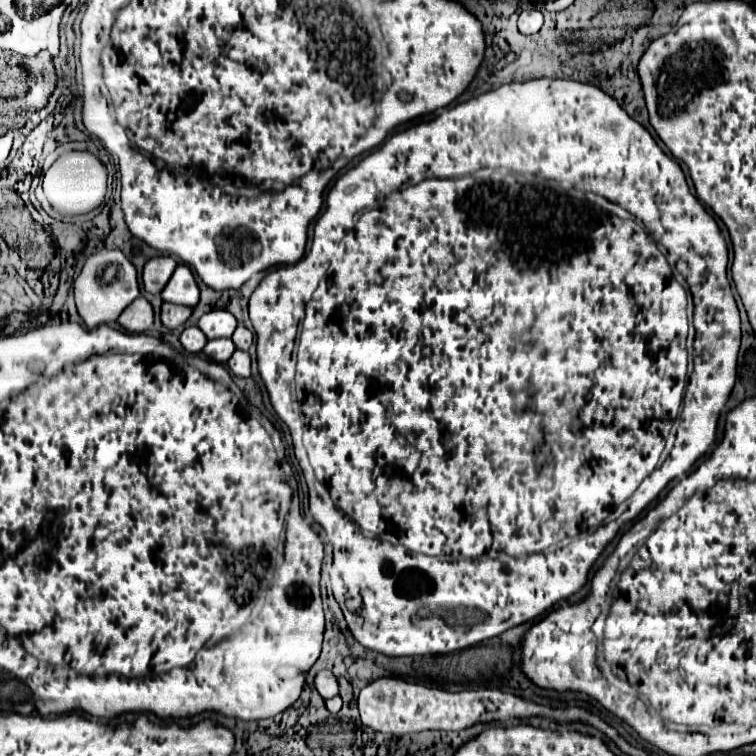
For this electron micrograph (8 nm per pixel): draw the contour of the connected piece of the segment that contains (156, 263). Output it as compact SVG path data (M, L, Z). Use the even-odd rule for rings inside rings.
M156 256L156 258L148 260L144 266L144 272L142 272L142 282L144 282L146 292L160 294L164 290L166 282L170 280L176 264L178 262L172 256Z

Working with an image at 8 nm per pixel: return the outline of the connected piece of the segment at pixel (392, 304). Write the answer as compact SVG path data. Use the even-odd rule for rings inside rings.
M538 78L538 80L528 80L528 82L512 82L512 84L504 84L504 86L502 86L502 88L496 88L496 90L490 90L490 92L486 92L486 94L480 94L480 96L476 96L476 98L472 98L472 100L466 100L466 102L460 102L460 104L458 104L458 106L454 106L454 108L448 108L448 110L444 110L444 112L442 112L442 114L438 114L438 116L436 116L436 118L432 118L432 120L428 120L428 122L420 122L420 124L414 124L414 126L408 126L408 128L404 128L404 130L398 130L398 132L394 132L394 134L392 134L392 136L390 136L390 138L388 138L388 140L386 140L386 142L384 142L384 144L380 144L380 146L378 146L378 150L376 150L376 152L372 152L372 154L368 154L368 156L364 156L364 158L362 158L362 160L360 160L360 162L358 162L358 164L356 164L356 166L354 166L354 168L350 168L350 170L348 170L348 172L344 172L344 174L342 174L342 176L340 176L340 178L338 178L338 180L336 180L336 182L334 182L334 186L332 186L332 188L330 188L330 192L328 192L328 196L326 196L326 208L324 208L324 212L322 212L322 214L320 214L320 218L318 218L318 220L316 220L316 230L314 230L314 238L312 238L312 246L310 246L310 250L308 250L308 252L306 252L306 256L304 256L304 258L302 258L302 260L298 260L298 262L294 262L294 264L286 264L286 266L280 266L280 268L276 268L276 270L272 270L272 272L270 272L270 274L266 274L266 276L264 276L264 278L262 278L262 282L260 282L260 284L258 284L258 288L256 288L256 290L254 290L254 294L252 294L252 298L250 298L250 320L252 320L252 326L254 326L254 330L256 330L256 336L258 336L258 342L256 342L256 354L258 354L258 370L260 370L260 376L262 376L262 380L264 380L264 384L266 384L266 390L268 390L268 394L270 394L270 402L272 402L272 406L274 406L274 410L276 410L276 414L278 414L278 416L280 416L280 418L282 418L282 420L284 420L284 422L286 422L286 424L288 424L288 428L290 428L290 434L292 434L292 443L293 443L293 446L294 446L294 447L295 447L295 446L297 446L297 445L301 445L301 444L302 444L302 445L303 445L303 446L304 446L304 448L305 448L305 450L306 450L306 454L307 454L307 456L308 456L308 460L309 460L309 462L310 462L310 465L311 465L311 467L312 467L312 469L313 469L313 471L314 471L314 474L312 474L312 480L306 480L306 484L308 484L308 490L310 490L310 514L312 514L312 518L314 518L314 520L316 520L316 522L318 522L318 524L320 524L320 526L322 526L322 528L326 528L326 532L332 532L332 534L326 534L326 536L328 536L328 540L330 540L330 544L332 544L332 548L334 548L334 562L332 562L332 568L330 568L330 584L332 584L332 592L334 592L334 598L336 598L336 602L338 602L338 604L340 604L340 608L342 608L342 612L344 612L344 616L346 616L346 622L348 622L348 628L350 628L350 632L352 632L352 636L354 636L354 638L356 638L356 640L358 640L358 642L360 642L360 644L362 644L362 646L364 646L364 648L368 648L368 650L374 650L374 652L380 652L380 654L386 654L386 656L426 656L426 654L452 654L452 652L458 652L458 650L464 650L464 648L468 648L468 646L474 646L474 644L478 644L478 642L482 642L482 640L488 640L488 638L494 638L494 636L500 636L500 634L502 634L502 632L506 632L506 630L510 630L510 628L514 628L514 626L520 626L520 624L524 624L524 622L528 622L528 620L532 620L532 618L536 618L536 616L540 616L540 614L544 614L544 612L548 612L548 610L550 610L550 608L554 608L554 606L556 606L556 604L560 604L560 602L562 602L562 600L568 600L568 598L572 598L572 596L574 596L574 594L578 594L578 592L580 592L580 590L582 590L582 588L584 588L584 586L586 586L586 582L588 582L588 572L590 572L590 570L592 570L592 566L594 566L594 564L596 564L596 560L598 560L598 558L600 558L600 554L602 554L602 552L604 552L604 550L606 550L606 546L608 546L608 544L610 544L610 542L612 542L612 540L614 540L614 538L616 538L616 534L618 534L618 530L620 530L620 526L622 526L622 524L626 524L626 523L628 523L628 522L630 522L630 521L633 521L633 520L634 520L634 519L635 519L635 518L637 518L637 517L639 517L639 515L640 515L640 514L641 514L641 512L642 512L642 510L645 510L645 509L646 509L646 508L648 508L648 506L650 506L650 504L652 504L652 502L654 502L654 501L655 501L655 500L657 500L657 499L658 499L658 497L659 497L659 494L660 494L660 492L662 492L662 490L664 490L664 488L666 488L666 486L668 486L668 484L670 484L670 482L672 482L672 480L674 480L674 478L678 478L678 476L684 476L684 474L686 474L686 472L688 472L688 470L690 470L690 468L692 468L692 466L694 466L694 464L696 464L696 462L698 462L698 460L700 460L700 458L702 458L702 456L704 456L704 454L706 454L706 452L708 452L708 450L710 450L710 446L712 446L712 444L714 444L714 442L716 442L716 430L718 430L718 418L720 418L720 412L722 412L722 410L724 410L724 406L726 406L726 402L728 402L728 398L730 398L730 392L732 392L732 388L734 388L734 382L736 382L736 362L738 362L738 350L740 350L740 344L741 344L741 336L742 336L742 333L741 333L741 323L740 323L740 316L738 316L738 308L736 308L736 302L734 302L734 296L732 296L732 290L730 290L730 282L728 282L728 272L726 272L726 266L728 266L728 248L726 248L726 242L724 242L724 238L722 238L722 234L720 234L720 228L718 228L718 224L716 224L716 220L714 220L714 218L712 218L712 216L710 216L710 214L708 214L708 212L706 212L706 208L704 208L704 206L702 206L702 204L700 204L700 202L698 202L698 198L696 198L696 196L692 196L692 194L690 194L690 188L688 188L688 184L686 184L686 176L684 176L684 172L682 172L682 168L680 168L680 166L678 166L678 162L676 162L676 160L672 160L672 158L670 158L670 156L666 156L666 154L664 154L664 152L662 152L662 150L660 150L660 146L658 146L658 144L656 144L656 142L654 142L654 138L652 138L652 136L650 136L650 132L648 132L648 130L646 130L646 128L644 128L644 126L642 126L642 124L638 124L638 122L636 122L636 120L634 120L634 118L630 118L630 116L628 116L628 114L626 114L626 110L624 110L624 108L622 108L622 106L620 106L620 104L618 104L618 102L616 102L616 100L614 100L614 98L612 98L612 96L608 96L608 94L606 94L606 92L602 92L602 90L600 90L600 88L598 88L598 86L594 86L594 84L582 84L582 82L576 82L576 80L558 80L558 78L554 78L554 80L552 80L552 78ZM502 182L504 182L504 184L506 184L506 182L508 182L508 184L506 184L506 186L507 186L507 187L508 187L508 189L509 189L509 191L510 191L510 192L504 192L504 188L502 188ZM514 183L518 183L518 184L516 184L516 186L522 186L522 185L525 185L525 184L528 184L528 185L533 185L533 187L534 187L534 190L518 190L518 188L516 188L516 190L510 190L510 186L514 186ZM596 202L610 202L610 204L618 204L618 206L620 206L620 208L624 208L624 210L628 210L628 212L630 212L630 214L632 214L632 216L636 216L636 218L638 218L638 220L642 220L642 222L644 222L644 226L646 226L646 228L648 228L648 232L652 232L652 234L648 234L648 232L646 232L646 230L644 230L644 228L642 228L642 226L638 226L638 224L636 224L636 222L634 222L634 220L632 220L632 218L620 218L620 216L616 216L616 212L612 212L612 210L610 210L610 208L602 208L602 206L600 206L600 204L596 204ZM558 204L560 204L560 206L578 206L578 204L596 204L596 206L594 206L594 208L592 208L592 210L590 210L590 212L588 212L588 214L586 214L586 220L584 220L584 230L576 230L576 226L572 226L572 218L560 218L560 222L558 222L558 218L554 218L554 216L550 216L550 226L548 226L548 212L544 212L544 222L542 222L542 210L558 210ZM674 273L676 273L676 275L677 275L677 274L679 274L679 275L680 275L680 276L679 276L679 277L680 277L680 278L681 278L681 282L682 282L682 284L683 284L683 285L684 285L684 286L688 286L688 287L686 287L686 288L687 288L687 289L688 289L688 290L689 290L689 292L690 292L690 294L692 294L692 302L694 302L694 320L692 320L692 324L694 324L694 328L696 328L696 338L694 338L694 372L692 372L692 374L690 374L690 378L688 378L688 380L686 380L686 368L688 368L688 352L686 352L686 336L688 336L688 316L686 316L686 310L688 310L688 294L686 294L686 288L684 288L684 286L682 286L682 284L680 284L680 280L678 280L678 278L676 278L676 276L674 276ZM300 322L302 322L302 332L300 332L300 344L298 344L298 352L296 352L296 364L294 364L294 340L296 340L296 332L298 332L298 324L300 324ZM676 418L678 418L678 432L676 432L676 442L674 442L674 446L672 446L672 450L670 450L670 454L668 454L668 458L666 458L666 460L664 460L664 462L662 462L662 466L658 466L658 460L660 460L660 454L662 454L662 450L664 450L664 444L666 444L666 438L668 438L668 434L670 434L670 428L672 428L672 422L674 422L674 420L676 420ZM336 508L338 508L338 510L342 510L342 514L344 514L344 522L342 522L342 524L338 524L338 522L336 522L336 520L338 520L338 510L336 510ZM420 554L424 554L424 556L430 556L430 558L444 558L444 560L422 560L422 556L420 556ZM356 598L360 598L360 600L362 600L362 610L360 610L360 618L358 618L358 620L356 620L356 616L354 616L354 614L352 614L352 612L350 612L350 610L348 610L348 608L346 608L346 600L356 600ZM476 618L480 618L480 622L478 622L478 624L476 624L476 626L478 626L478 628L476 628L476 630L468 630L468 626L472 626L472 622L476 622ZM448 622L452 622L452 626L456 626L456 630L460 630L460 632L464 632L464 630L466 630L466 632L470 632L470 636L464 636L464 634L462 634L462 636L460 636L460 632L454 632L454 630L452 630L452 628L448 628Z

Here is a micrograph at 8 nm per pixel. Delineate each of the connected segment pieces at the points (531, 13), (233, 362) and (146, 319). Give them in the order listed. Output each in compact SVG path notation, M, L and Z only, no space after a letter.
M528 8L518 18L518 28L522 34L534 34L542 28L542 12L538 8Z
M236 350L228 360L228 368L232 374L248 378L250 376L250 354L244 350Z
M144 296L136 298L136 302L128 304L122 310L122 314L118 318L118 324L128 332L146 332L154 324L152 304Z

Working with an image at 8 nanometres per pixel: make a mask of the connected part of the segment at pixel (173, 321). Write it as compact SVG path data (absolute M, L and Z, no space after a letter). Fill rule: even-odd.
M164 302L164 304L162 304L162 314L160 314L160 318L162 318L162 324L172 330L172 328L182 326L182 324L190 318L190 314L192 314L192 308L190 308L190 306Z

